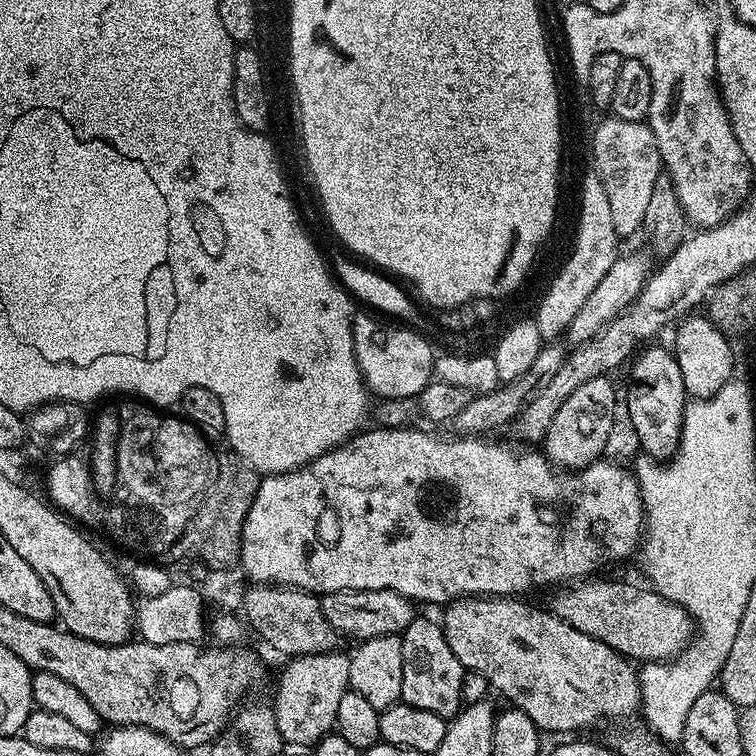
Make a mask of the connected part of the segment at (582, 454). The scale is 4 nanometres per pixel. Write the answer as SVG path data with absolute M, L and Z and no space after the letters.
M608 376L590 378L590 382L582 382L582 386L558 406L558 414L554 414L554 422L550 422L550 430L542 441L544 455L557 469L579 470L605 455L604 447L616 424L616 388L610 381Z

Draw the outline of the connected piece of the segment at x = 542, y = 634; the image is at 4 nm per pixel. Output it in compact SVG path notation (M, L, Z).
M466 596L458 600L453 600L451 604L443 609L444 620L442 619L442 627L444 629L444 637L450 646L450 650L454 650L454 658L458 658L458 662L462 662L465 670L477 671L486 678L489 689L501 692L508 699L507 703L513 708L522 710L530 718L530 722L534 722L541 733L548 732L572 732L568 734L580 734L583 728L592 728L599 720L624 720L627 716L632 716L641 711L640 702L640 678L637 669L634 667L633 661L626 656L621 656L619 652L615 652L610 646L606 646L606 642L602 642L598 638L590 638L590 634L582 634L582 630L574 630L574 626L570 626L562 618L558 618L550 610L544 612L540 608L535 608L532 604L523 604L525 601L520 598L509 598L506 596Z

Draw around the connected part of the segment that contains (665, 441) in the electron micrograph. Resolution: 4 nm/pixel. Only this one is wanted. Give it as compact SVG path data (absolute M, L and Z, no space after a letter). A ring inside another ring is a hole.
M648 348L635 353L631 361L632 385L628 388L628 420L632 423L632 432L640 443L639 451L646 456L652 456L661 462L672 459L672 455L678 450L682 438L682 426L684 425L684 410L690 397L684 390L682 382L682 370L676 361L675 351L664 348Z

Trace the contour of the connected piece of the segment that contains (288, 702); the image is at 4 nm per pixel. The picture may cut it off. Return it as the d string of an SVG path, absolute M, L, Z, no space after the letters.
M340 651L293 656L285 663L288 665L281 670L280 681L276 684L276 701L270 704L278 722L278 734L285 745L315 746L335 729L342 694L350 691L350 655Z

